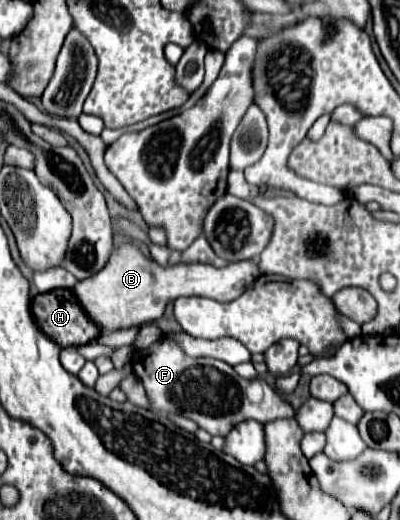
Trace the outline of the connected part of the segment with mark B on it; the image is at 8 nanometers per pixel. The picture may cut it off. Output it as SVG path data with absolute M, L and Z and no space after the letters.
M119 242L109 256L109 262L97 274L79 280L73 292L77 294L81 306L101 330L119 330L131 326L143 326L159 320L169 302L179 296L205 296L217 302L231 302L239 298L247 284L259 276L257 264L253 260L233 262L223 268L209 264L173 264L161 266L151 256L143 254L139 246L129 242Z

